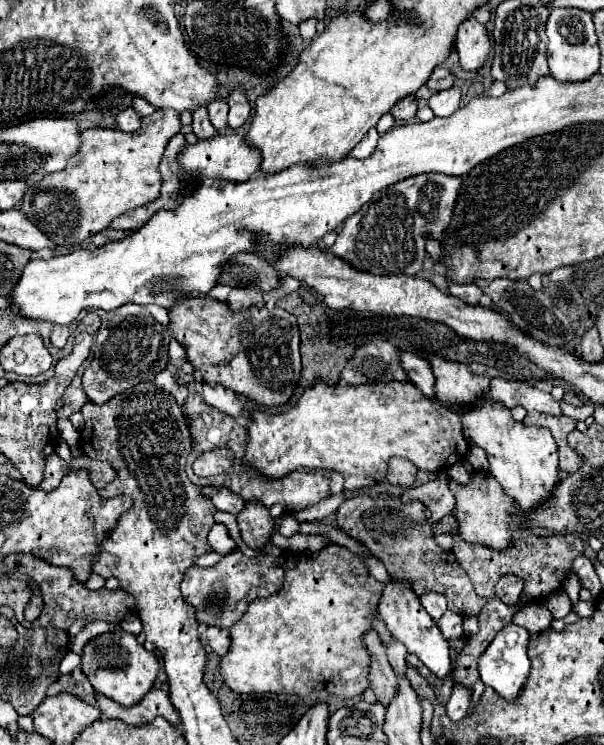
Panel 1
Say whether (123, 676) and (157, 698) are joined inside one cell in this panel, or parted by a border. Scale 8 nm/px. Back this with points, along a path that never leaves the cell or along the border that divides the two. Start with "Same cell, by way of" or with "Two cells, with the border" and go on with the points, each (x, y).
Two cells, with the border (97, 694), (105, 695), (108, 699), (112, 699), (112, 701), (116, 701), (121, 706), (128, 708), (140, 703), (144, 695), (147, 695), (153, 688)

